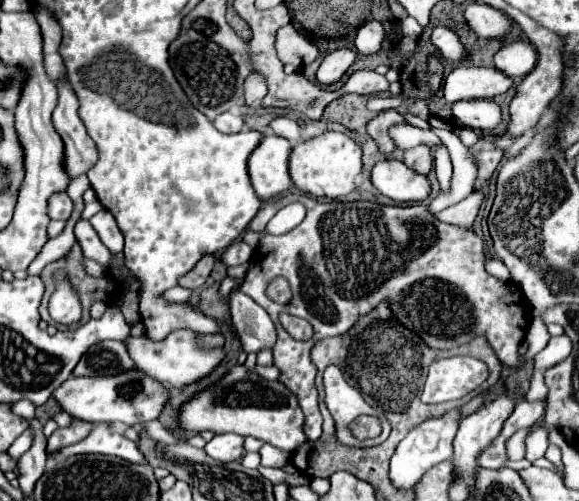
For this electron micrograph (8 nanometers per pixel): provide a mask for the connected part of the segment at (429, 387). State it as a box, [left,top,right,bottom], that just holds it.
[422,357,484,403]

